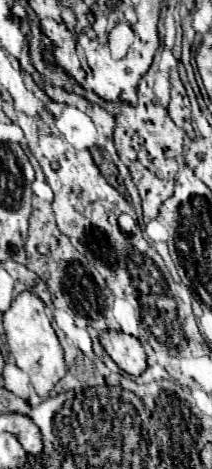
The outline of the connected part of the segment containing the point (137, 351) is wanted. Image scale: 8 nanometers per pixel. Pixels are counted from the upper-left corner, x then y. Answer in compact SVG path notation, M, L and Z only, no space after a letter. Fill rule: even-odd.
M108 330L100 336L104 350L110 358L130 376L140 376L146 370L146 352L138 338L122 331Z

